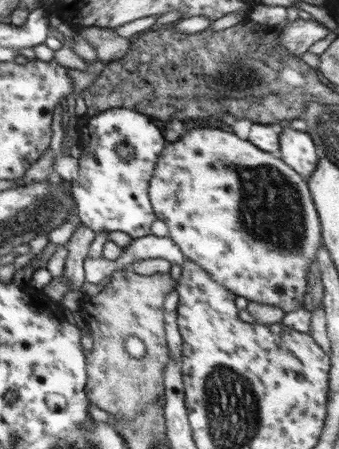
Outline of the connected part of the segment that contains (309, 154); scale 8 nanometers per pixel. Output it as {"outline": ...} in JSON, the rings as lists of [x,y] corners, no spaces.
{"outline":[[[291,127],[279,135],[280,158],[305,178],[318,169],[318,155],[308,133]]]}

